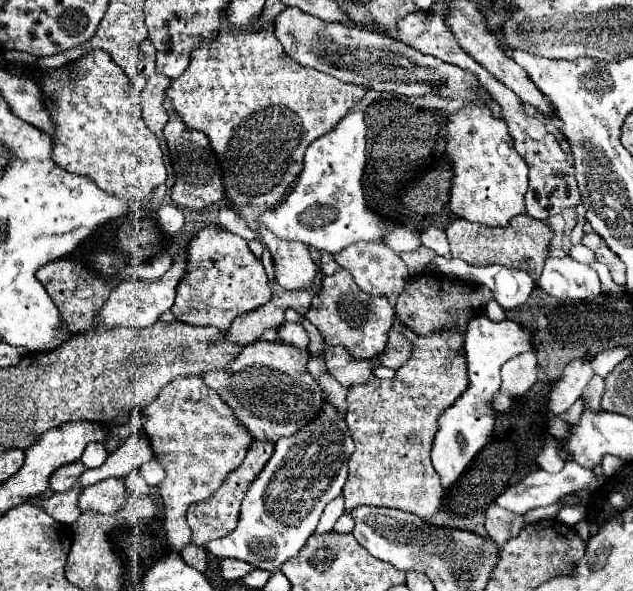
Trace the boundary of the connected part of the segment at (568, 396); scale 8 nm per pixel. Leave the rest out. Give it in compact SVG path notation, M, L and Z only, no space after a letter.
M575 361L565 367L565 373L551 387L551 411L555 415L565 413L579 397L583 387L589 383L593 375L589 361Z

